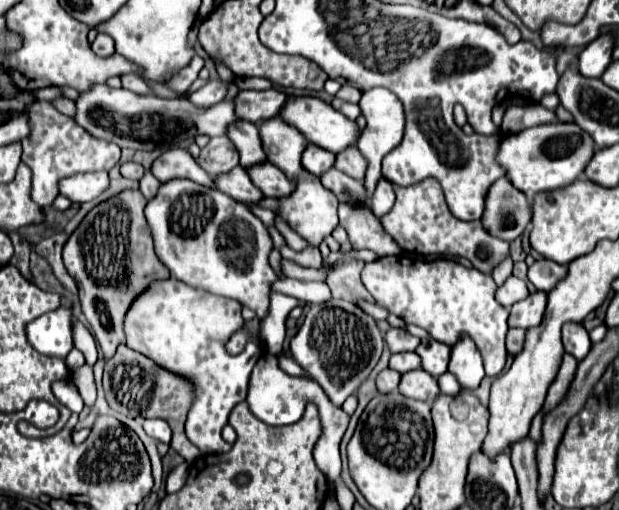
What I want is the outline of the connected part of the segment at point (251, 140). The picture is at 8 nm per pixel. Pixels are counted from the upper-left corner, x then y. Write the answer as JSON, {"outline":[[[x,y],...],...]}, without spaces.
{"outline":[[[237,121],[229,129],[229,139],[235,143],[239,155],[241,155],[241,167],[249,169],[251,165],[261,165],[267,161],[267,155],[263,153],[263,143],[259,137],[259,131],[249,121]]]}

